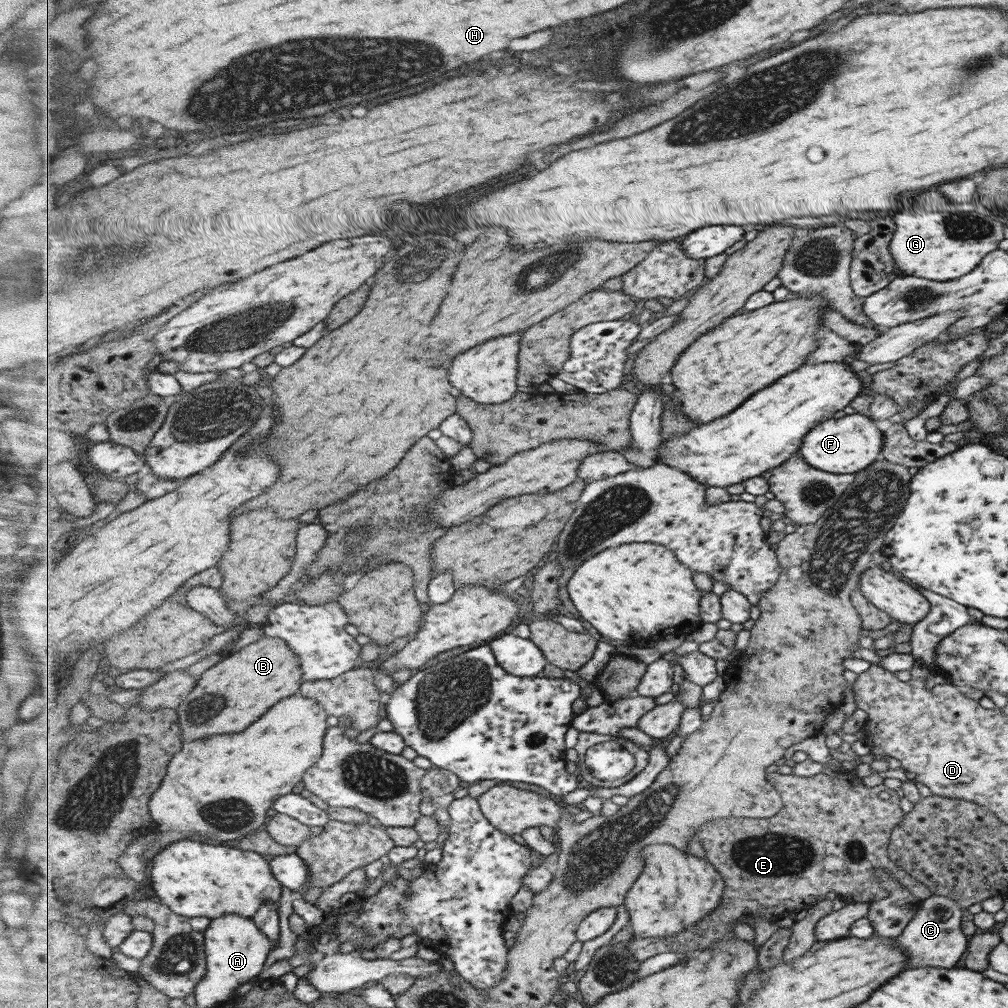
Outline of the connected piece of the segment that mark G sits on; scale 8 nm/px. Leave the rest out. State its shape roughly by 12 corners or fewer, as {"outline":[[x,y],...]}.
{"outline":[[979,212],[892,216],[899,273],[945,282],[997,249]]}

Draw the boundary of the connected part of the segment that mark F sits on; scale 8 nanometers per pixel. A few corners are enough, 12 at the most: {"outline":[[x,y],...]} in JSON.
{"outline":[[857,412],[805,433],[813,469],[855,474],[880,459],[883,434]]}

